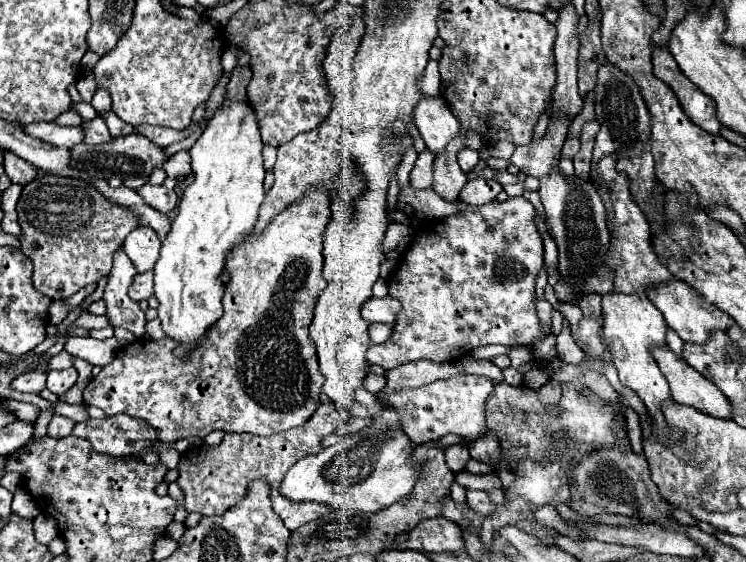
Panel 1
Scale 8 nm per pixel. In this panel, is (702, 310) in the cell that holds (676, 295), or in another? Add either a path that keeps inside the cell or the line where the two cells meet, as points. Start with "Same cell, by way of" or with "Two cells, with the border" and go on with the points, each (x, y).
Same cell, by way of (688, 307)

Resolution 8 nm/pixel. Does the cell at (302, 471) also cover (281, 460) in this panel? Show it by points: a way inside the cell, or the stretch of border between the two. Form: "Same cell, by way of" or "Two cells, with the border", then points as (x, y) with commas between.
Two cells, with the border (322, 452), (301, 458), (287, 472), (285, 479), (280, 485), (281, 491)

